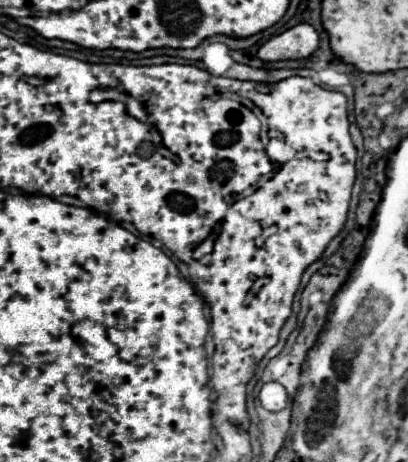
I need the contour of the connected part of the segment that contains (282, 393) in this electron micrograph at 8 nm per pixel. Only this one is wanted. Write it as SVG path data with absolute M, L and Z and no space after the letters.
M266 382L266 384L260 388L258 400L260 400L260 404L262 404L266 410L284 410L286 404L288 404L286 390L284 390L284 386L278 384L278 382Z

